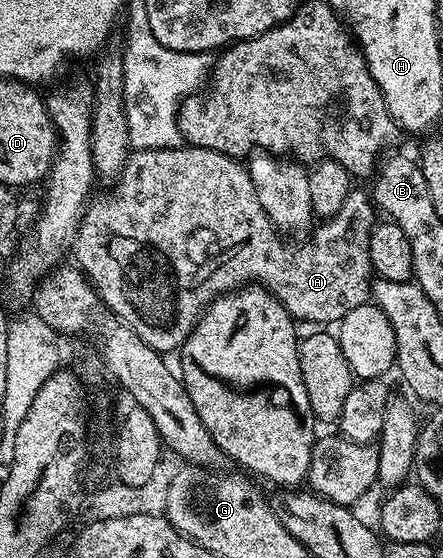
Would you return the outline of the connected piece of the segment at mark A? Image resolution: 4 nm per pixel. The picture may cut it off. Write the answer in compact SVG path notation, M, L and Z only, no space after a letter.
M146 146L130 151L129 157L125 160L121 175L115 181L116 186L113 186L118 186L118 188L113 188L110 192L103 193L102 196L94 195L90 199L85 212L81 216L81 226L77 230L75 241L78 260L76 260L76 263L81 271L85 273L89 283L93 285L94 290L97 292L97 297L123 323L131 326L131 330L135 330L135 334L139 334L139 338L143 338L143 342L147 346L151 346L156 352L162 354L176 353L181 345L185 343L185 339L191 334L193 327L201 320L205 309L218 296L224 296L227 292L235 292L238 288L246 286L266 288L289 311L294 321L302 322L301 320L306 320L307 323L313 324L309 326L336 325L347 314L351 314L351 310L355 310L355 306L363 306L370 303L371 281L375 276L373 257L371 255L371 241L375 231L375 219L373 220L375 208L366 193L364 196L363 193L357 192L357 190L350 191L343 210L339 210L339 214L328 217L324 222L318 223L312 229L312 232L314 231L313 241L310 244L288 244L287 241L281 240L285 238L283 238L282 233L277 227L274 226L272 218L267 214L267 210L263 210L263 206L257 197L255 186L249 177L248 167L238 157L192 146L180 146L181 148L165 147Z

